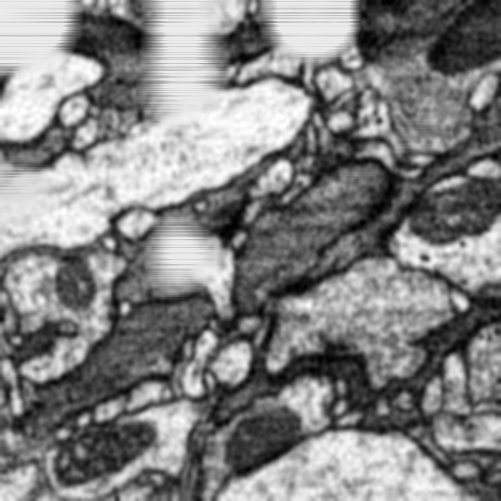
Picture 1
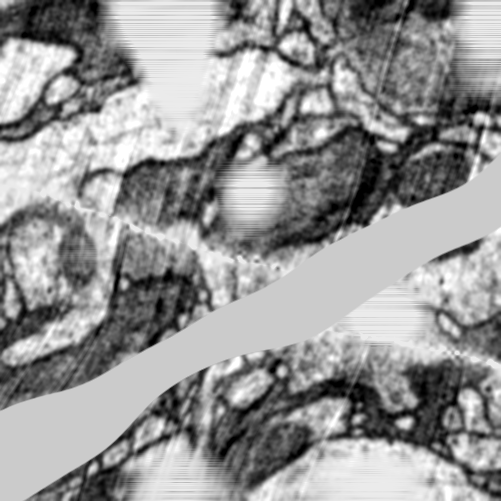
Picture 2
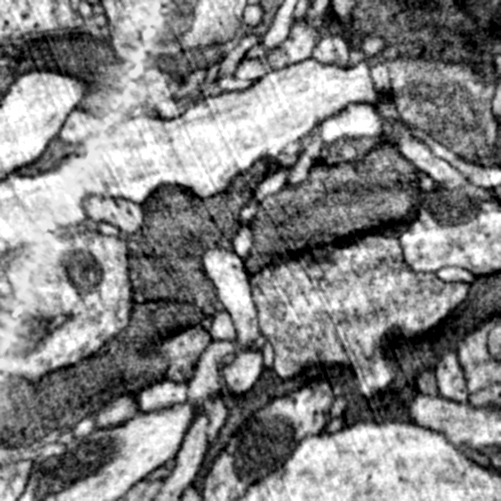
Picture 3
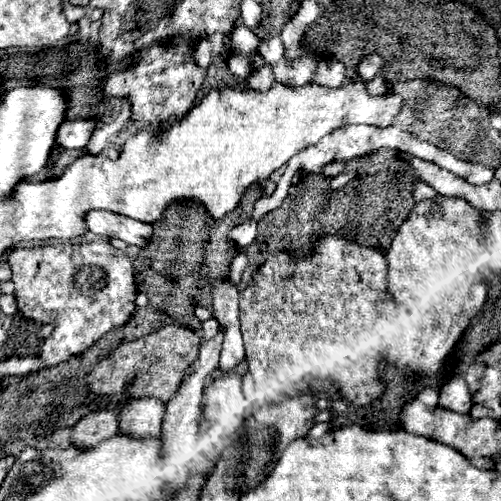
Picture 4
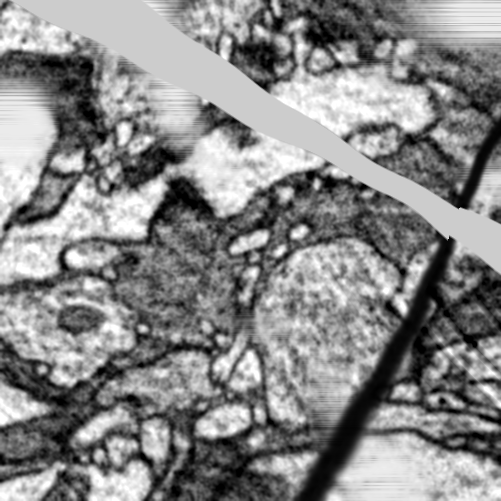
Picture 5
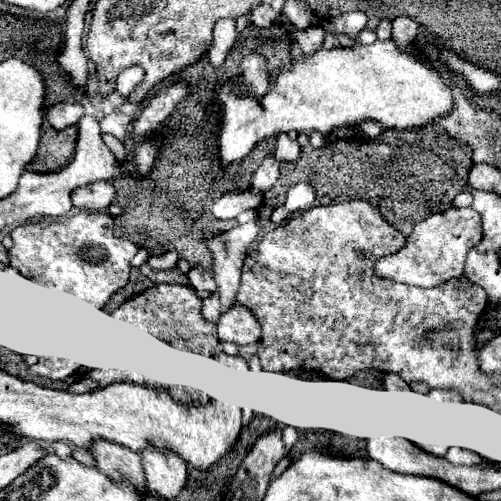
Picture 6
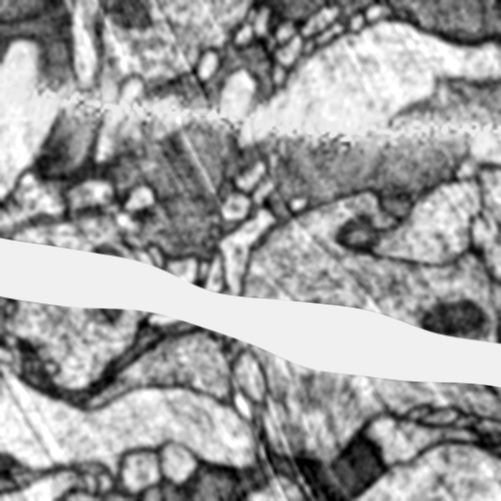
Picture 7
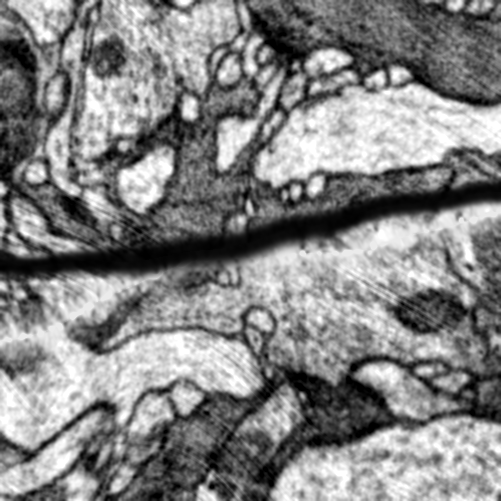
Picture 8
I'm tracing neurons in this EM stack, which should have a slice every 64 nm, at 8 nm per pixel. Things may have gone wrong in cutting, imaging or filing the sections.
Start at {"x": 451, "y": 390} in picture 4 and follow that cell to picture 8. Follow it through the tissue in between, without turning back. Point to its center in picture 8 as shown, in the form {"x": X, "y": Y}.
{"x": 452, "y": 384}

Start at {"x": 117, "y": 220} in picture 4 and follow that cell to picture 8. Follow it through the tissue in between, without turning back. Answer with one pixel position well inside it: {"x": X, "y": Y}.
{"x": 31, "y": 226}

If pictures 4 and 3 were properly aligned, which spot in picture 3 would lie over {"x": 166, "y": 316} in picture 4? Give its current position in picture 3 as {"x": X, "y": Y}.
{"x": 172, "y": 310}

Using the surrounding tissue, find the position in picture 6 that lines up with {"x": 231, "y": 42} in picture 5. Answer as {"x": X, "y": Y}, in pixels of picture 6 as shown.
{"x": 228, "y": 25}

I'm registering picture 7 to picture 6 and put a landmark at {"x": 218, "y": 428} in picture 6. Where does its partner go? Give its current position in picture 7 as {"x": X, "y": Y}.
{"x": 230, "y": 431}

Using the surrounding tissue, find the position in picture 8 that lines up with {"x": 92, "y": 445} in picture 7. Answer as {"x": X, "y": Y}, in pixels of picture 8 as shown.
{"x": 104, "y": 394}

